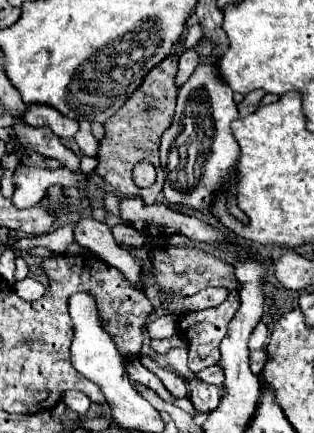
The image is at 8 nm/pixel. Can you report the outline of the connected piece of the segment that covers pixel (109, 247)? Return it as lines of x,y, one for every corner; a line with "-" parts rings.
82,218
76,226
76,242
96,252
106,264
118,268
124,280
130,282
130,286
144,290
144,284
140,278
140,272
142,272
140,260
136,260
126,248
114,242
112,230
106,224
92,218

